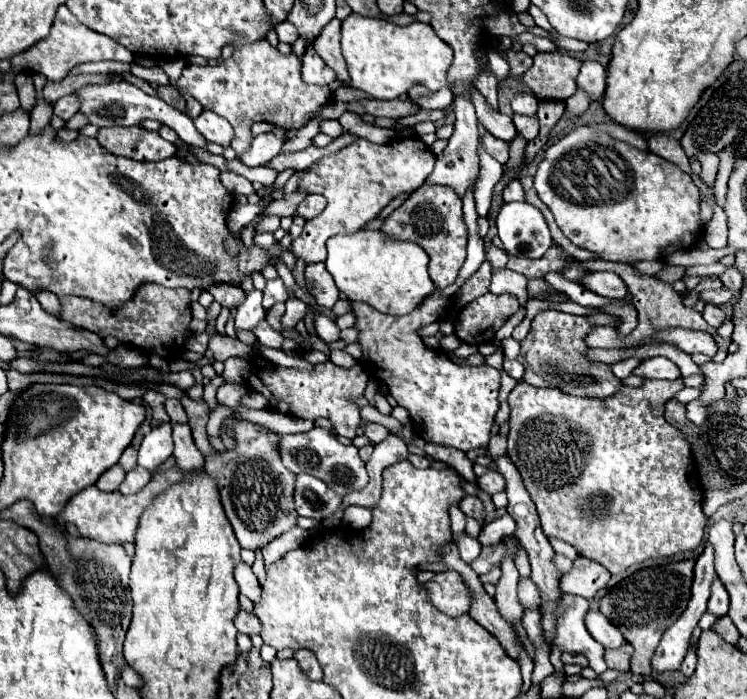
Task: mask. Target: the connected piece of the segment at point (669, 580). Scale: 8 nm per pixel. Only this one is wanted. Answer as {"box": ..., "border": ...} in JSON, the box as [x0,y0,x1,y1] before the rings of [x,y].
{"box":[600,560,694,676],"border":[[[694,560],[644,568],[618,582],[614,588],[608,590],[606,596],[600,598],[600,612],[624,634],[626,642],[630,642],[636,650],[630,668],[634,674],[656,676],[656,672],[650,668],[650,658],[666,628],[678,620],[678,616],[684,612],[688,604],[692,570],[694,570]]]}

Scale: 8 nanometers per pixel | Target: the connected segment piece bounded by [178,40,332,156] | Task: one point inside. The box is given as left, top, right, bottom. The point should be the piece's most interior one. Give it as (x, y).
(256, 84)

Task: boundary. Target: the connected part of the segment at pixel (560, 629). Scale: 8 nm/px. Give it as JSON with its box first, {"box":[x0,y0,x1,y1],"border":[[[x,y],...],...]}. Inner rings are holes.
{"box":[554,594,607,674],"border":[[[562,594],[556,608],[556,636],[554,644],[562,652],[584,654],[590,668],[600,674],[607,669],[604,662],[604,646],[598,644],[584,626],[584,616],[588,612],[588,602],[580,596]]]}

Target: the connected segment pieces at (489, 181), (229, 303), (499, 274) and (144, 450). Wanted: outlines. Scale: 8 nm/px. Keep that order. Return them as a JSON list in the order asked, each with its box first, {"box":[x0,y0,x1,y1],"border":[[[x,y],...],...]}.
[{"box":[474,146,504,216],"border":[[[480,146],[480,176],[474,184],[474,200],[480,216],[488,216],[490,204],[492,204],[492,190],[502,178],[502,172],[504,172],[504,166],[498,164],[492,156],[488,156]]]},{"box":[208,284,246,310],"border":[[[218,284],[208,290],[214,296],[214,300],[228,310],[236,310],[244,302],[244,296],[246,296],[240,286],[228,286],[228,284]]]},{"box":[492,270,528,310],"border":[[[494,270],[492,272],[492,294],[514,294],[520,302],[520,310],[525,309],[528,301],[526,294],[526,276],[512,270]]]},{"box":[138,424,174,470],"border":[[[160,424],[156,428],[152,428],[150,434],[144,436],[142,444],[140,444],[140,452],[138,452],[138,464],[154,470],[158,468],[162,462],[166,462],[166,458],[172,456],[174,450],[174,442],[172,442],[172,424]]]}]

